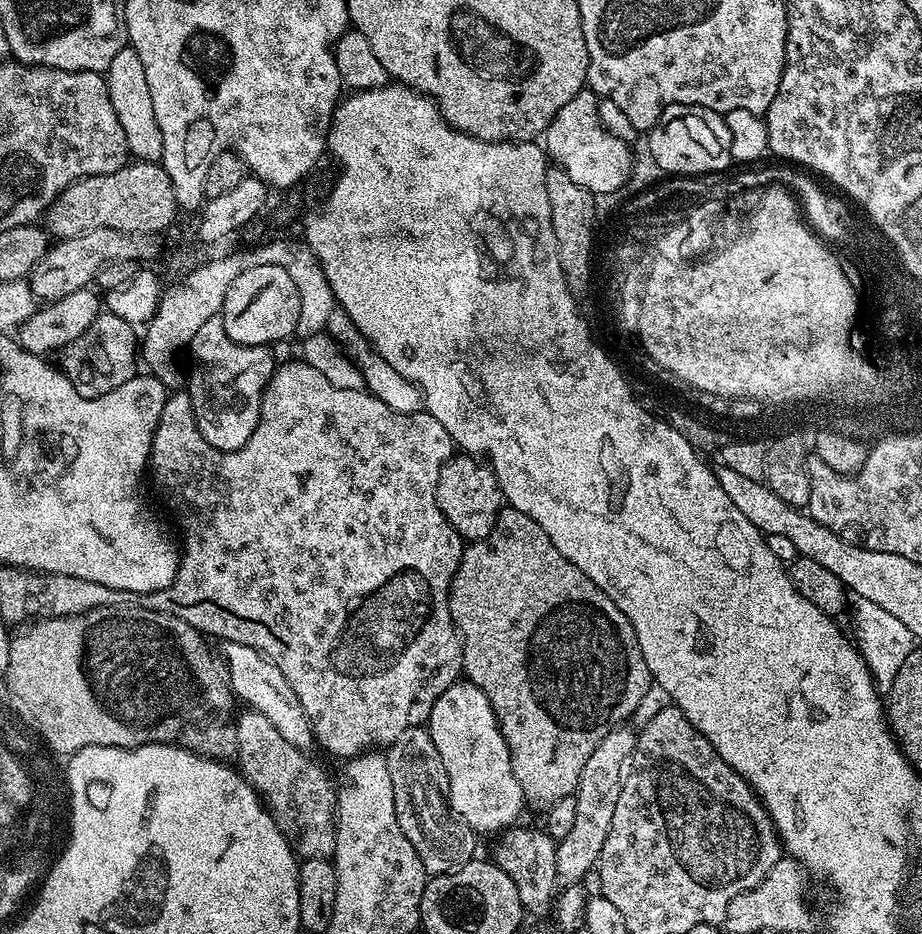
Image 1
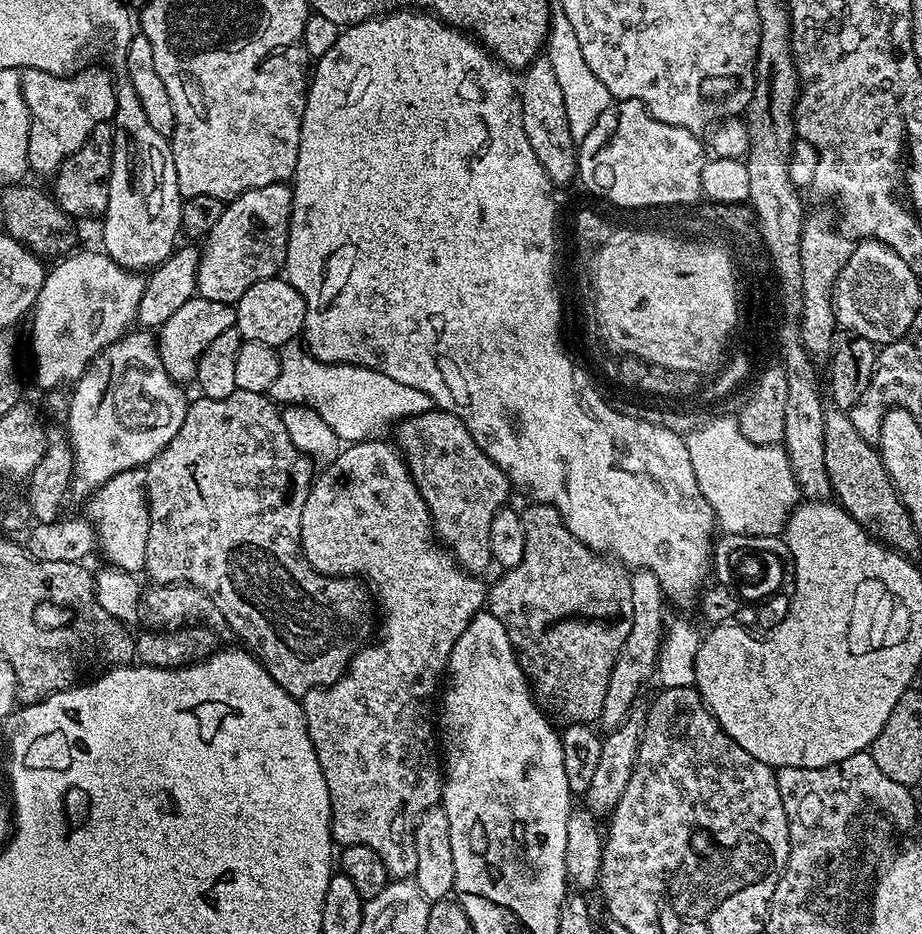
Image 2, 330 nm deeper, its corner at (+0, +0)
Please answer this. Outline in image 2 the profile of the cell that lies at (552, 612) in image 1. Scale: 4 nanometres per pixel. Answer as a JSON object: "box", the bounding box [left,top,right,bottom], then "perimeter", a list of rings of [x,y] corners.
{"box":[486,502,634,726],"perimeter":[[[535,502],[529,503],[528,509],[523,509],[520,512],[520,517],[522,518],[522,526],[526,530],[526,554],[522,554],[522,562],[518,562],[518,566],[507,569],[503,573],[504,577],[495,585],[491,585],[489,589],[489,595],[486,601],[487,611],[494,614],[494,618],[498,618],[498,622],[502,622],[502,626],[506,626],[506,634],[510,634],[510,642],[515,646],[517,653],[520,658],[520,669],[524,672],[525,678],[528,679],[529,685],[532,689],[532,694],[536,698],[537,704],[539,704],[540,709],[544,711],[553,721],[559,722],[561,720],[561,725],[567,726],[569,724],[590,724],[595,725],[599,721],[600,715],[602,714],[602,702],[606,702],[606,686],[610,686],[610,670],[614,670],[614,662],[618,662],[618,654],[622,650],[622,642],[626,642],[626,634],[630,634],[630,626],[634,622],[634,594],[630,590],[630,582],[632,581],[629,569],[625,565],[617,562],[615,559],[609,558],[599,552],[595,552],[594,549],[588,548],[574,536],[564,525],[564,519],[558,514],[558,510],[550,504],[538,504]]]}

